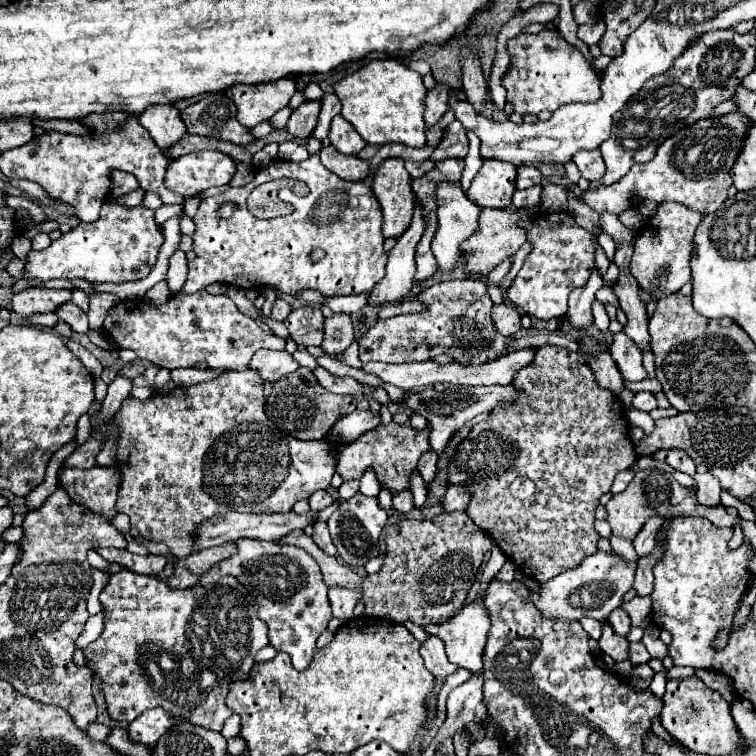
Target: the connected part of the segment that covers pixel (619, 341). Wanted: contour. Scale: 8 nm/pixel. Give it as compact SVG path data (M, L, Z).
M624 332L614 334L610 352L612 352L624 380L640 382L646 378L646 370L642 366L642 352L638 350L638 346L634 346L634 342L630 342L630 338L626 338Z

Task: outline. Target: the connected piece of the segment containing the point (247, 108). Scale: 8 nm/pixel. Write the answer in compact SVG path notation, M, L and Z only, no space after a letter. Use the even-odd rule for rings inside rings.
M282 78L280 82L256 86L238 84L228 88L226 96L238 108L238 122L252 128L274 116L282 106L286 106L294 92L296 92L294 78Z

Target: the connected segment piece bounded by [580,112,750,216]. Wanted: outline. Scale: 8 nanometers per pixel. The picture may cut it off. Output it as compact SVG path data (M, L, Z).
M740 112L702 118L694 126L690 126L688 132L684 132L682 136L672 136L664 140L650 162L634 164L630 172L616 184L588 188L580 198L592 210L610 212L616 216L634 208L636 202L646 198L656 200L658 204L678 202L702 216L712 214L724 204L726 192L732 186L730 170L742 150L746 130L750 130L750 118L746 118L746 114Z

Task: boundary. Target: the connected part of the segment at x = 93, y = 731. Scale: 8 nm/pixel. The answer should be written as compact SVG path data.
M96 722L96 724L90 724L90 726L88 726L88 736L90 736L90 740L104 742L108 734L110 734L110 728L104 726L104 724L98 724L98 722Z

